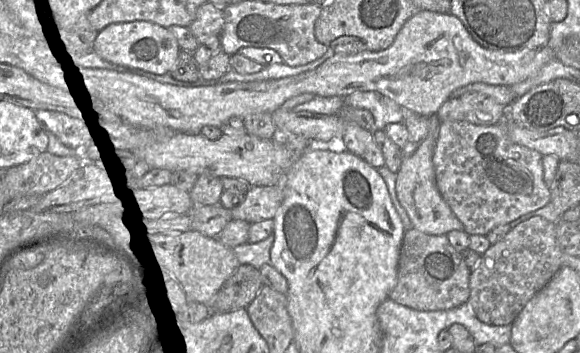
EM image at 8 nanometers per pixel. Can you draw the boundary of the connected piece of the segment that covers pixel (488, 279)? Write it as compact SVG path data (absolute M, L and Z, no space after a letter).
M534 216L521 222L503 239L491 245L470 273L467 303L475 316L488 325L511 325L527 302L551 280L562 266L556 238L557 222Z

